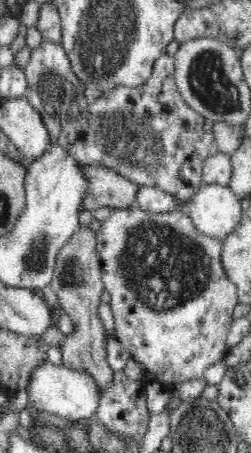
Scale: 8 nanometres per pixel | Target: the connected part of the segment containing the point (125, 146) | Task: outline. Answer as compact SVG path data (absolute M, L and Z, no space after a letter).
M43 40L31 51L31 58L24 71L28 84L25 97L41 115L50 138L61 145L67 145L68 152L76 157L81 165L104 165L139 184L152 184L153 188L170 191L175 199L187 206L192 195L203 184L204 160L214 153L214 122L201 116L201 113L197 114L180 95L171 56L165 54L156 61L153 75L147 83L132 89L115 88L105 94L105 98L89 104L82 98L82 89L85 89L85 86L78 82L77 75L71 71L68 55L61 44Z

